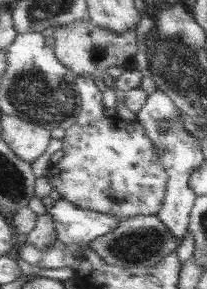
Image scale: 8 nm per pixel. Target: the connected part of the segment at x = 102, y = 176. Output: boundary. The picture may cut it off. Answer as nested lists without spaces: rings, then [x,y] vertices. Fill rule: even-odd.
[[[78,75],[76,87],[82,99],[80,115],[72,125],[65,128],[66,134],[61,138],[64,156],[58,163],[49,165],[45,178],[50,181],[61,199],[76,203],[76,206],[86,210],[120,218],[158,214],[163,209],[169,184],[169,174],[161,159],[159,148],[137,119],[122,121],[118,117],[108,118],[102,112],[101,93],[92,75]]]

